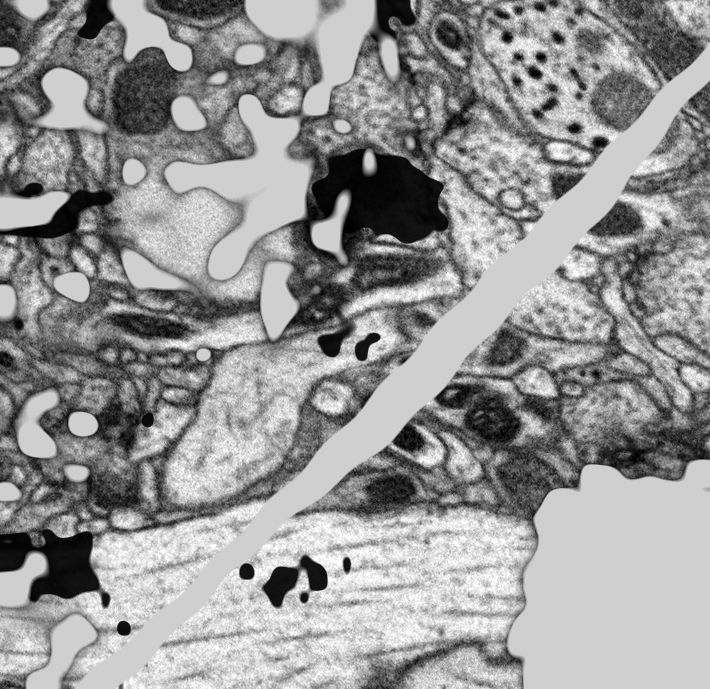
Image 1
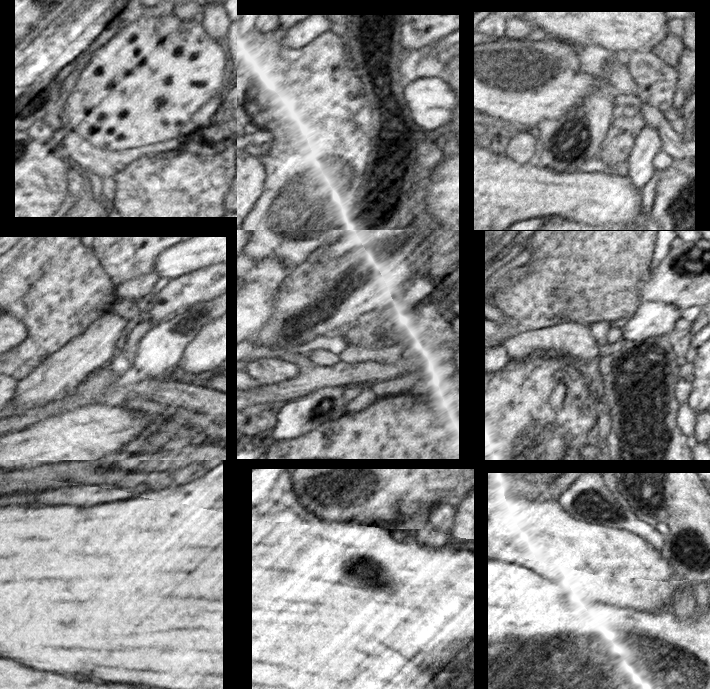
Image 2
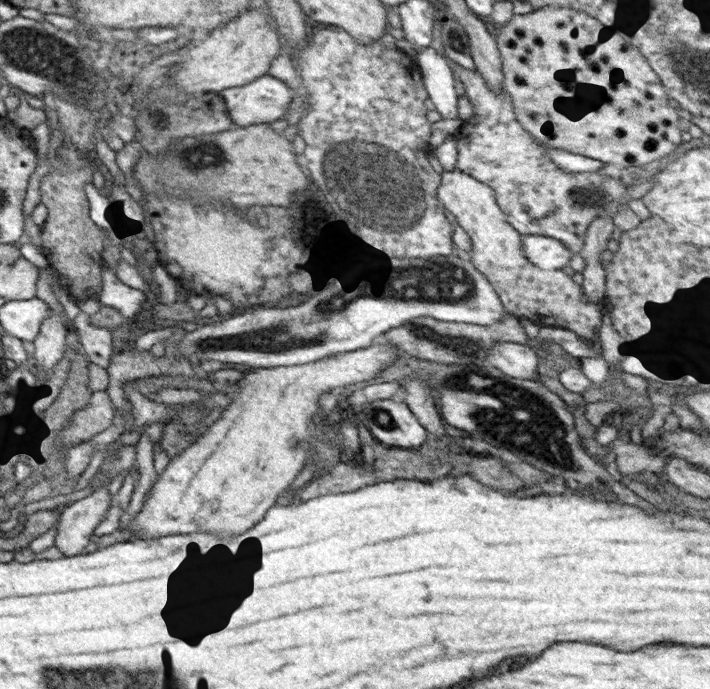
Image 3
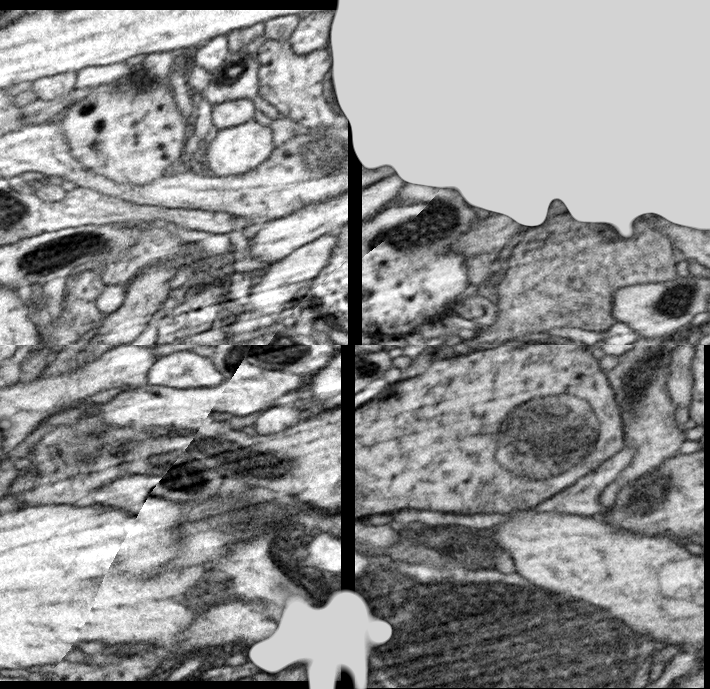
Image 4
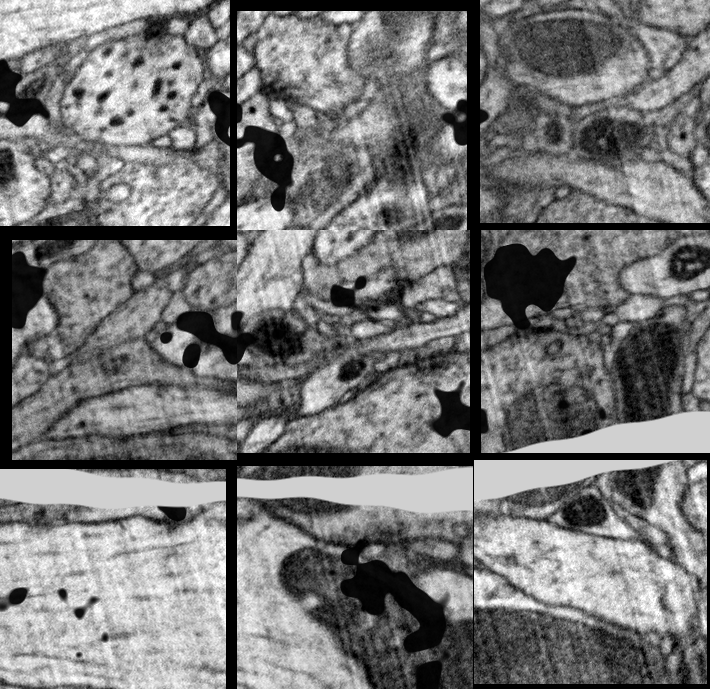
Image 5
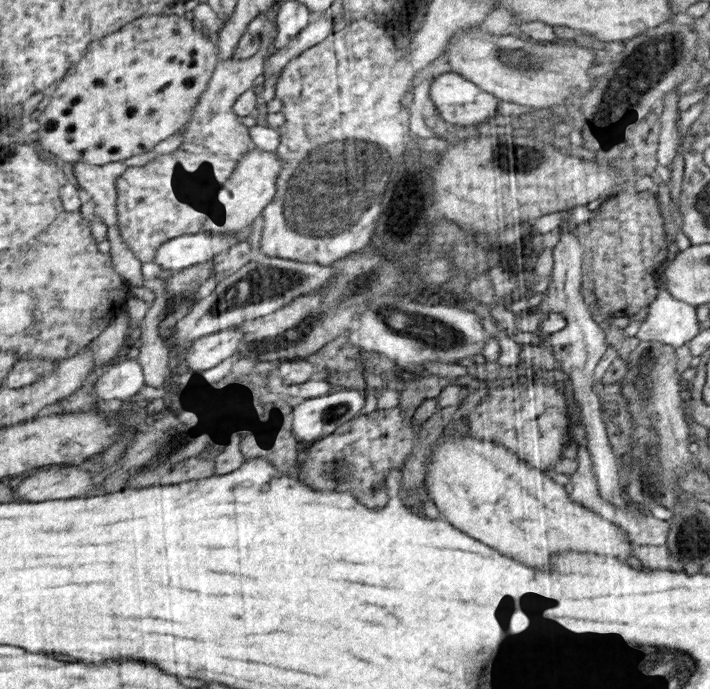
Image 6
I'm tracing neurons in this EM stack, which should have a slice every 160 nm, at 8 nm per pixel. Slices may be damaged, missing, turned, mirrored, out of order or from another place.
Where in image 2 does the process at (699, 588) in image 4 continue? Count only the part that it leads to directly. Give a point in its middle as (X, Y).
(607, 566)

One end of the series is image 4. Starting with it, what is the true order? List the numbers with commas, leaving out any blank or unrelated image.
4, 5, 2, 6, 3, 1

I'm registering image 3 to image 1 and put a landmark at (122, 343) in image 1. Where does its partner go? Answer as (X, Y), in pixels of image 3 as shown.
(134, 355)

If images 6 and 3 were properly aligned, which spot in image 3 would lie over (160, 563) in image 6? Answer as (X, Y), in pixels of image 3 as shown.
(549, 563)

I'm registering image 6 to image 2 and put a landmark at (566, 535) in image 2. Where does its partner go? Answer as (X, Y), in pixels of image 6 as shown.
(566, 528)

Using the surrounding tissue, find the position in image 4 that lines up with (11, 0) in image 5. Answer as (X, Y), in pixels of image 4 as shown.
(4, 25)

